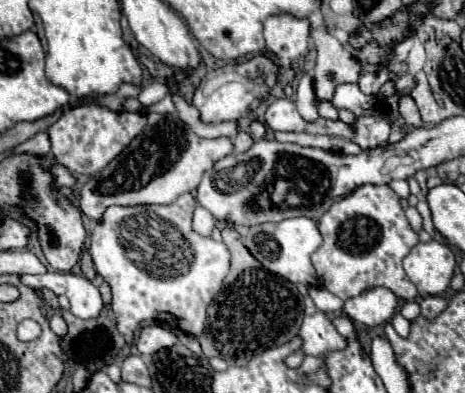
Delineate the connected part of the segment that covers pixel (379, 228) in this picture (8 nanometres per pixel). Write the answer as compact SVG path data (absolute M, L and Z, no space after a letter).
M361 185L349 197L341 197L319 219L319 231L323 245L311 255L311 261L325 289L343 301L377 285L391 289L403 301L417 297L417 289L405 275L401 261L419 243L419 237L389 185Z

